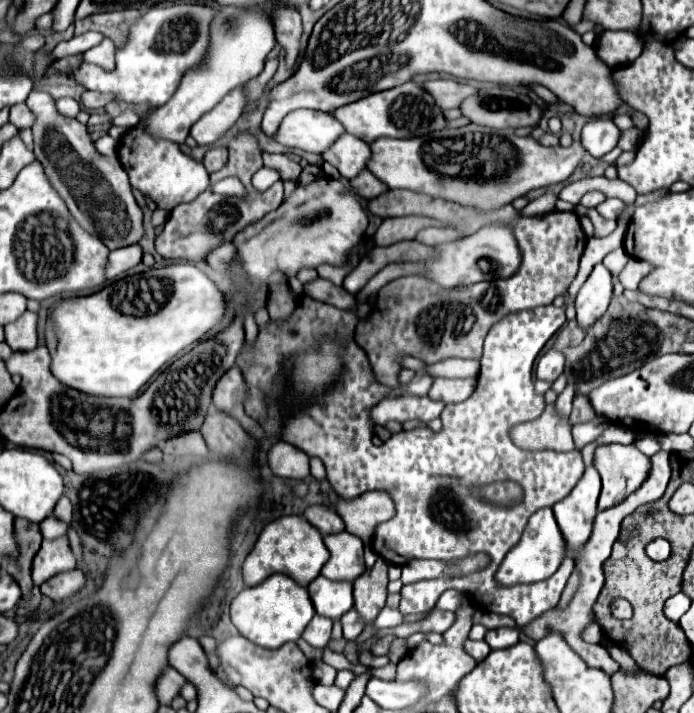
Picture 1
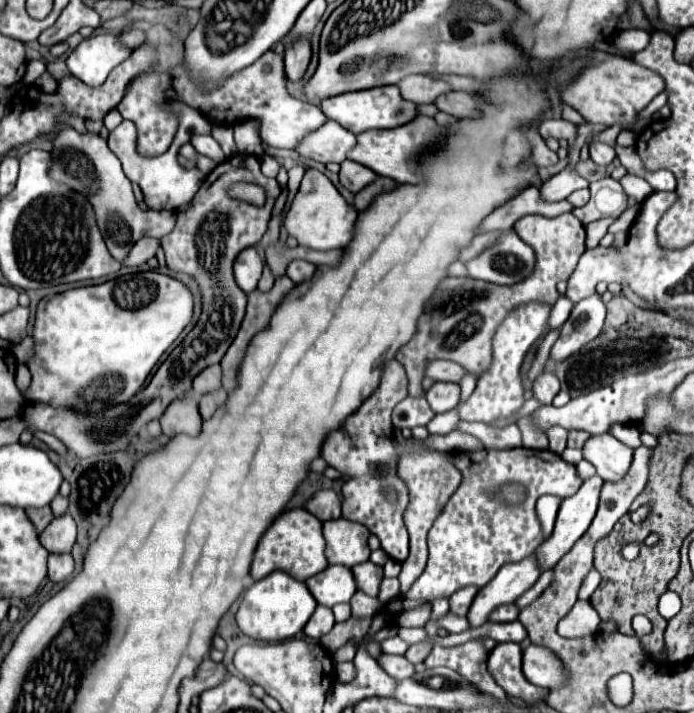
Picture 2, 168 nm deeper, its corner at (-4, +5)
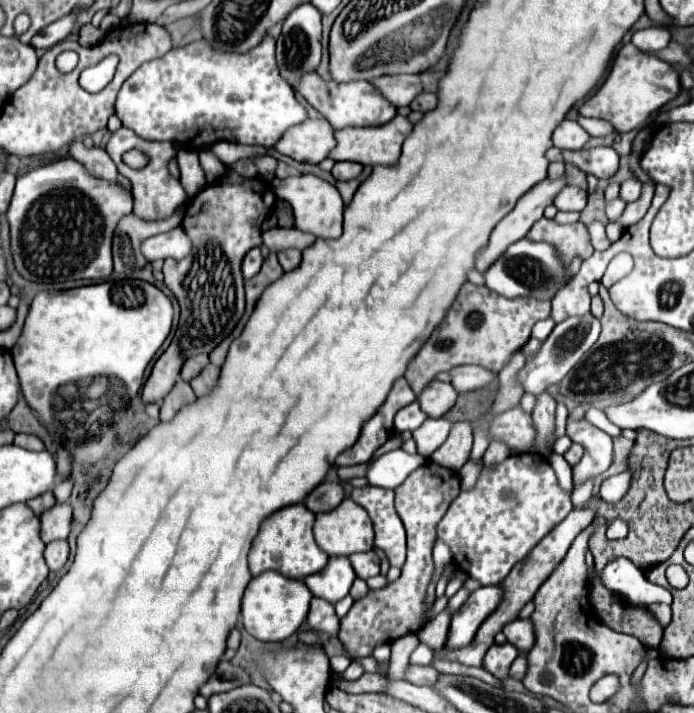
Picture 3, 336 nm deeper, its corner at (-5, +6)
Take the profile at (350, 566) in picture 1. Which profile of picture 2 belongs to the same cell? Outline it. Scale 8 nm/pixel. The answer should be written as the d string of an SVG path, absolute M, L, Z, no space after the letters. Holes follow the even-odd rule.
M336 519L324 523L326 557L330 565L354 567L368 561L368 529L348 519Z

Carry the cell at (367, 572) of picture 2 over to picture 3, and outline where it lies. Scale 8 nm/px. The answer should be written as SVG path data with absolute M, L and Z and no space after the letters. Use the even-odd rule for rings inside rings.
M369 550L369 552L365 552L365 554L351 554L349 560L351 560L351 564L353 564L355 574L357 574L361 580L367 580L367 578L379 574L379 558L377 558L375 550Z

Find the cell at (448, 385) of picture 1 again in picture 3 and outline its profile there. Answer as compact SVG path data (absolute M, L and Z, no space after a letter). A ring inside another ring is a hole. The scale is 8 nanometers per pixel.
M433 380L425 386L425 390L417 396L417 402L421 410L429 418L441 418L457 400L457 392L449 382L439 382Z

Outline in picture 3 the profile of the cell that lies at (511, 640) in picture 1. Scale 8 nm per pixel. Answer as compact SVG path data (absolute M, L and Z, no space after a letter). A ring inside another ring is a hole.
M513 620L503 628L503 634L507 636L507 642L511 642L519 652L527 654L535 646L535 628L533 622L527 620Z

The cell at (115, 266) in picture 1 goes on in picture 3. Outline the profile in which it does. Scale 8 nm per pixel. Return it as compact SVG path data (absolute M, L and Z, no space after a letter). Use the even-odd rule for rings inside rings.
M181 226L169 230L169 232L163 232L163 234L157 234L157 236L151 236L143 242L143 254L149 262L161 258L185 258L189 256L189 236L185 234L185 230L181 230Z

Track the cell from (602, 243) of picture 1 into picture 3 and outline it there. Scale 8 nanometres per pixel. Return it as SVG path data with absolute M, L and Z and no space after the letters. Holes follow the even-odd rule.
M547 318L547 320L541 320L541 322L537 322L535 326L533 326L533 332L531 332L531 338L537 338L537 340L545 340L549 334L551 334L551 330L553 330L553 320L551 318Z

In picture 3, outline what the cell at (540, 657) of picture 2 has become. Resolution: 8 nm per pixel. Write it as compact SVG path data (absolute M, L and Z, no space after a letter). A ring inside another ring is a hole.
M519 654L513 662L513 666L509 668L509 676L515 678L515 680L523 680L525 672L527 672L527 658L523 654Z

